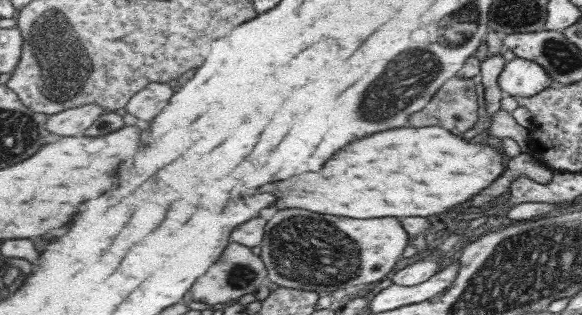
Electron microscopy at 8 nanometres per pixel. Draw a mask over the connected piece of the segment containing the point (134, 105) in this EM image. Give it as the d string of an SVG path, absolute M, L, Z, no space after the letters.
M149 83L138 91L125 106L126 113L139 119L141 125L152 121L169 103L173 89L167 83Z

